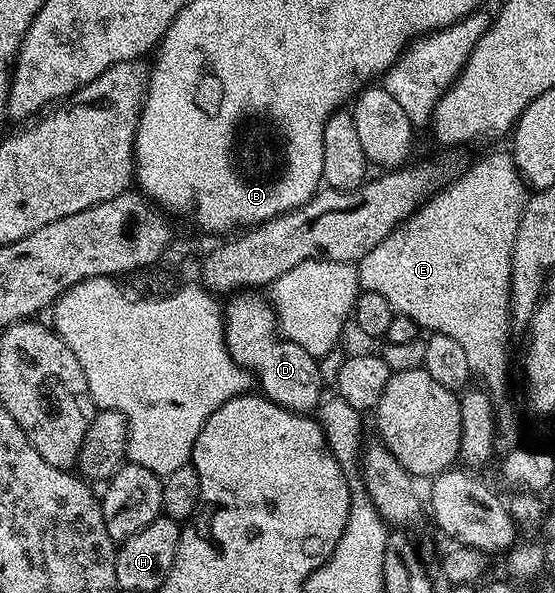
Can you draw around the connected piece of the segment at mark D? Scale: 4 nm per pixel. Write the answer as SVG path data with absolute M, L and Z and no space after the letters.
M238 291L224 305L224 324L226 327L226 349L230 358L249 371L256 378L261 392L267 401L274 401L293 413L313 414L323 400L322 373L318 370L319 362L304 347L283 338L279 328L276 310L269 300L258 291Z

